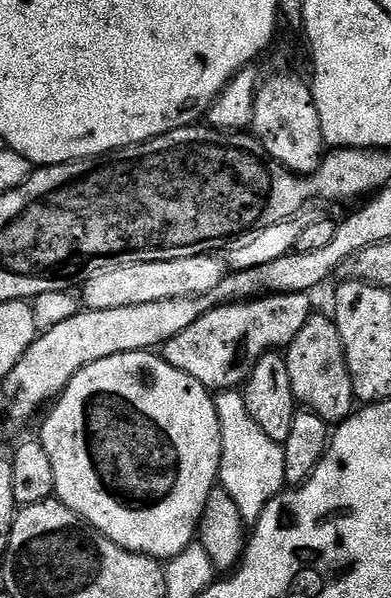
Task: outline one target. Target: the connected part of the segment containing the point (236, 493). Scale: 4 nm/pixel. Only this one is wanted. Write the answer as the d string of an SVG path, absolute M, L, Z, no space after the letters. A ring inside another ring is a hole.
M240 389L222 390L215 401L221 425L219 485L231 496L231 500L235 500L235 508L239 508L242 520L246 524L256 524L263 508L267 508L267 504L286 489L285 448L282 443L271 440L271 436L267 436L267 432L251 420L251 412L247 412L245 396Z

